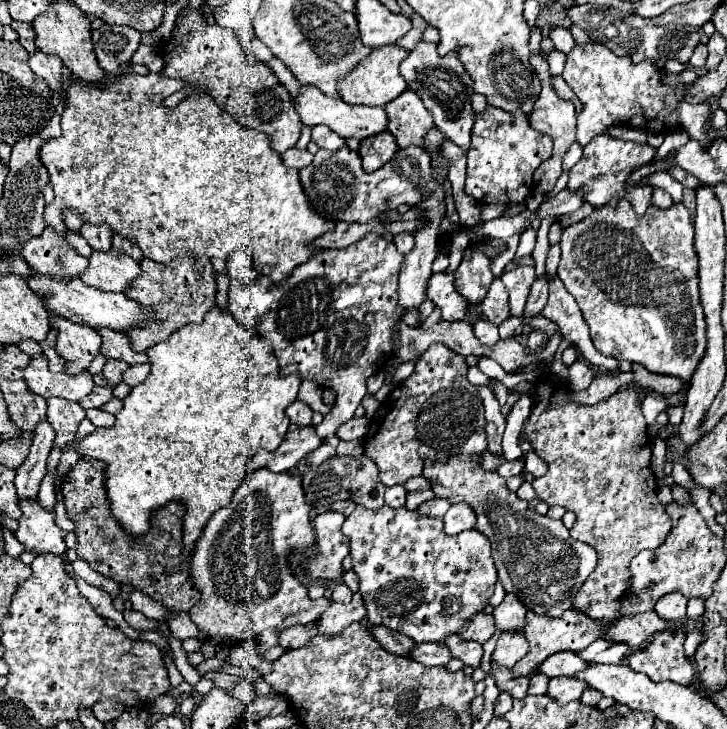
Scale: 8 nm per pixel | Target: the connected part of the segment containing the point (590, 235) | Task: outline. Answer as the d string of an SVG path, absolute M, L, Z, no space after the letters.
M618 200L614 210L612 206L596 208L588 218L562 232L558 278L576 298L598 352L616 360L642 364L650 372L678 376L686 384L690 382L706 348L706 324L698 298L698 256L692 246L692 236L694 226L684 204L678 202L666 210L652 206L638 218L628 200Z

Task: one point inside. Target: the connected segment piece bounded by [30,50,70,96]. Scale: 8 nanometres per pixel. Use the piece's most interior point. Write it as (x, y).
(49, 67)

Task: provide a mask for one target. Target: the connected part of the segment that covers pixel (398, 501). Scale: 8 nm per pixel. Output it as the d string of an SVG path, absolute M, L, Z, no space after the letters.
M390 486L390 488L386 488L386 496L384 496L384 500L386 500L386 504L390 506L390 508L400 508L400 506L404 506L404 502L406 502L406 488L404 486Z

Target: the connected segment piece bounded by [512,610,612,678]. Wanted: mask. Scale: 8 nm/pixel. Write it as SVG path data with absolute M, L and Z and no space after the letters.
M566 610L560 618L538 616L538 614L528 612L526 614L524 636L530 642L530 652L522 660L518 660L518 664L512 666L512 674L532 678L536 674L536 670L538 670L538 664L542 664L542 660L546 660L548 656L552 656L556 652L564 652L564 650L582 652L594 640L602 638L602 628L606 628L606 624L610 624L610 622L612 620L590 620L590 616L586 616L582 612L574 612L574 610Z

